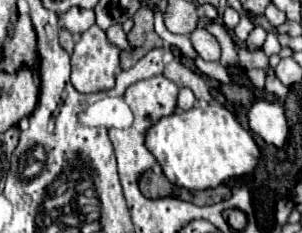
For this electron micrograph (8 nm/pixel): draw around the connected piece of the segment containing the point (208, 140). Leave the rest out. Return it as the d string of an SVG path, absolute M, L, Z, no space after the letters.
M220 103L206 109L192 107L190 111L176 111L152 125L146 135L146 147L158 159L170 183L186 189L210 189L220 183L248 175L260 161L260 149L252 135L236 121L236 117Z

